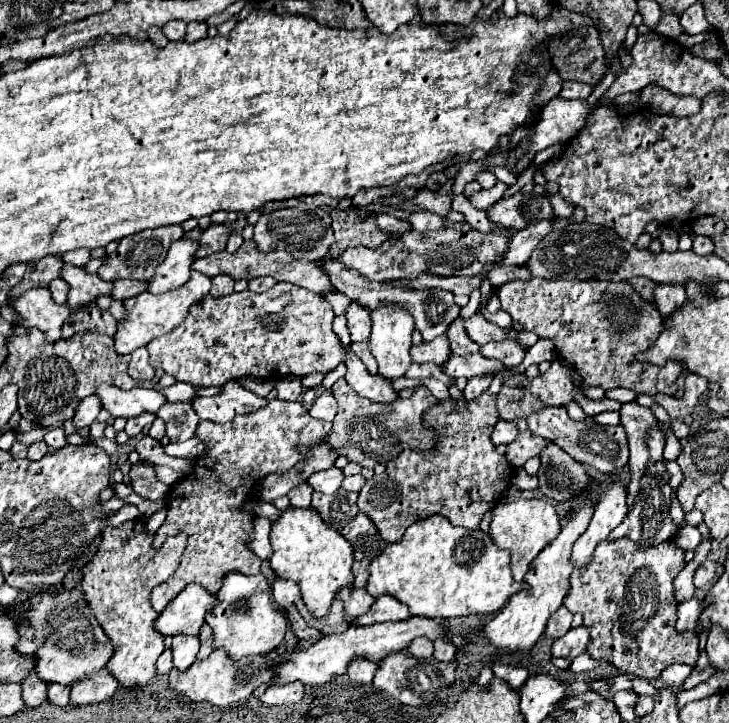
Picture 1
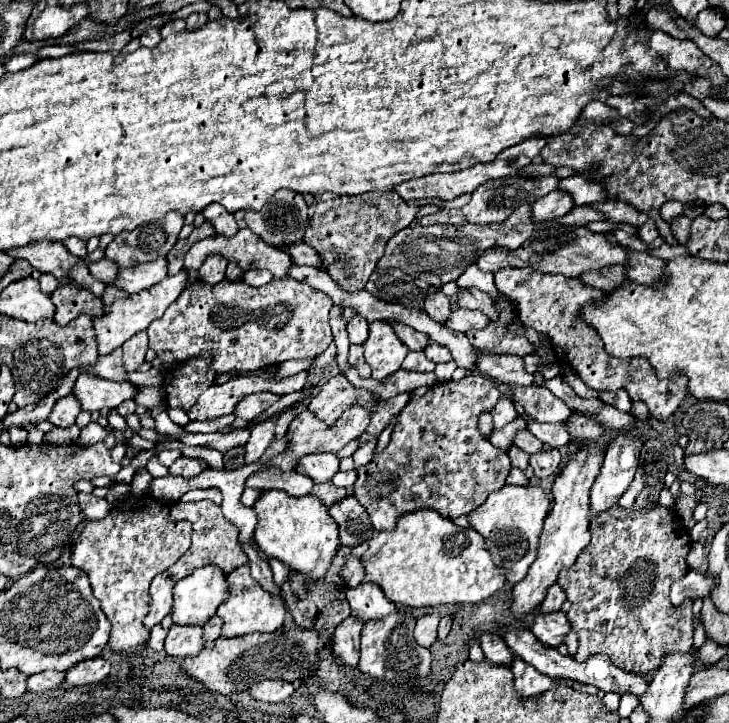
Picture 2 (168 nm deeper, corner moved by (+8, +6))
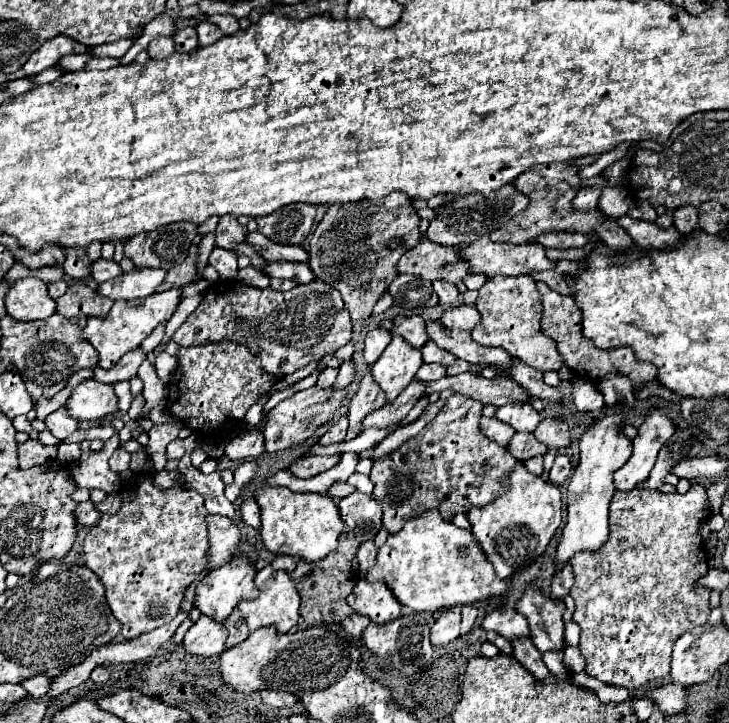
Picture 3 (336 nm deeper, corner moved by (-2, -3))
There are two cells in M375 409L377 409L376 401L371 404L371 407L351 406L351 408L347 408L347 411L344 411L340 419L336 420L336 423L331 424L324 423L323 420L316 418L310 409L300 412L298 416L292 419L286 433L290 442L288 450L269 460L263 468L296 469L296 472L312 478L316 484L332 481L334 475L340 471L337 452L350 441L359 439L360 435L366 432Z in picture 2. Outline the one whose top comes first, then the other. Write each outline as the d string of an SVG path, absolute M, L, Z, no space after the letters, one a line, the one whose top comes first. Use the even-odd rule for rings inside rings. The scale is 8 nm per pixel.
M376 401L371 404L371 407L360 407L360 405L351 406L351 408L347 408L347 411L344 411L340 419L336 420L336 423L331 424L324 423L323 420L316 418L314 413L310 412L310 409L300 412L298 416L292 419L288 427L288 432L286 433L290 442L288 450L269 460L263 468L277 467L291 470L295 469L296 464L299 464L299 460L302 456L322 452L338 452L350 441L359 439L360 435L366 432L375 409L377 409Z
M322 452L302 456L296 464L296 472L312 478L314 483L320 484L332 481L334 475L340 471L337 452Z

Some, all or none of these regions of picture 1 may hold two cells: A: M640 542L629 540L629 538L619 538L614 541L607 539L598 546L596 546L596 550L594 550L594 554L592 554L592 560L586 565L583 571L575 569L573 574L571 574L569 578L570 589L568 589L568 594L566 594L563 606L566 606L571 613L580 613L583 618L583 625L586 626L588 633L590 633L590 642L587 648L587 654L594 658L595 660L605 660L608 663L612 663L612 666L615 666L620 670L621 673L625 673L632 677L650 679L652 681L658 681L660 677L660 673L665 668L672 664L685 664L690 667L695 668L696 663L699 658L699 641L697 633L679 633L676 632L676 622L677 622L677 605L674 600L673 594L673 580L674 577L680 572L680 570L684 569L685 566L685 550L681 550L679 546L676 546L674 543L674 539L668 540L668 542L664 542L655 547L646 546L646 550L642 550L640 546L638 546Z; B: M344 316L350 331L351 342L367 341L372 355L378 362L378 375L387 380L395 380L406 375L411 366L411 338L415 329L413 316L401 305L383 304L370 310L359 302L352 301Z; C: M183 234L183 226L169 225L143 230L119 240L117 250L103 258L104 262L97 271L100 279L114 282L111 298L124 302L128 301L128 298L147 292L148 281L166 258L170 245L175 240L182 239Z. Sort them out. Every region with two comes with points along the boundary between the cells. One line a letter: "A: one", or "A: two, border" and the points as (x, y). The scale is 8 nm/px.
A: one
B: two, border (370, 310), (369, 319), (371, 325), (368, 340)
C: two, border (147, 281), (126, 278), (114, 282)

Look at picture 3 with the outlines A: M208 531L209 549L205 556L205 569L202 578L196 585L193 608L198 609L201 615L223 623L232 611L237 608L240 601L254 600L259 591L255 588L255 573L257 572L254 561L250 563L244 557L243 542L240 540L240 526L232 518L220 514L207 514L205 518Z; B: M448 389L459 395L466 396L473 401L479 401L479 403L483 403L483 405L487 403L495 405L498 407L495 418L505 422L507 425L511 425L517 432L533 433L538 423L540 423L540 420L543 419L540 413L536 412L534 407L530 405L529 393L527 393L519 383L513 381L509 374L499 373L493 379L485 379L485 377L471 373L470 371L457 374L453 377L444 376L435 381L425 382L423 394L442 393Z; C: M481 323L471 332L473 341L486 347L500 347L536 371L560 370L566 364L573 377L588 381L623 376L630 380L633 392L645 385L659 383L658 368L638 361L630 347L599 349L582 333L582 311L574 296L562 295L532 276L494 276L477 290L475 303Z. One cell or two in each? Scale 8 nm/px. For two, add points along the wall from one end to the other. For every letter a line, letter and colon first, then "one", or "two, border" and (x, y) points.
A: two, border (242, 552), (228, 563), (214, 568), (203, 575)
B: two, border (529, 401), (503, 404), (498, 408)
C: two, border (535, 281), (534, 287), (541, 306), (539, 326), (554, 342), (564, 363)

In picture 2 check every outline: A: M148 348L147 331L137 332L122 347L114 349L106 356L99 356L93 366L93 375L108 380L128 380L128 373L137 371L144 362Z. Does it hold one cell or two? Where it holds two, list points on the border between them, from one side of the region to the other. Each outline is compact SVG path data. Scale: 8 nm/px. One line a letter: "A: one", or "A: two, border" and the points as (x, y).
A: two, border (121, 347), (123, 367), (128, 372)

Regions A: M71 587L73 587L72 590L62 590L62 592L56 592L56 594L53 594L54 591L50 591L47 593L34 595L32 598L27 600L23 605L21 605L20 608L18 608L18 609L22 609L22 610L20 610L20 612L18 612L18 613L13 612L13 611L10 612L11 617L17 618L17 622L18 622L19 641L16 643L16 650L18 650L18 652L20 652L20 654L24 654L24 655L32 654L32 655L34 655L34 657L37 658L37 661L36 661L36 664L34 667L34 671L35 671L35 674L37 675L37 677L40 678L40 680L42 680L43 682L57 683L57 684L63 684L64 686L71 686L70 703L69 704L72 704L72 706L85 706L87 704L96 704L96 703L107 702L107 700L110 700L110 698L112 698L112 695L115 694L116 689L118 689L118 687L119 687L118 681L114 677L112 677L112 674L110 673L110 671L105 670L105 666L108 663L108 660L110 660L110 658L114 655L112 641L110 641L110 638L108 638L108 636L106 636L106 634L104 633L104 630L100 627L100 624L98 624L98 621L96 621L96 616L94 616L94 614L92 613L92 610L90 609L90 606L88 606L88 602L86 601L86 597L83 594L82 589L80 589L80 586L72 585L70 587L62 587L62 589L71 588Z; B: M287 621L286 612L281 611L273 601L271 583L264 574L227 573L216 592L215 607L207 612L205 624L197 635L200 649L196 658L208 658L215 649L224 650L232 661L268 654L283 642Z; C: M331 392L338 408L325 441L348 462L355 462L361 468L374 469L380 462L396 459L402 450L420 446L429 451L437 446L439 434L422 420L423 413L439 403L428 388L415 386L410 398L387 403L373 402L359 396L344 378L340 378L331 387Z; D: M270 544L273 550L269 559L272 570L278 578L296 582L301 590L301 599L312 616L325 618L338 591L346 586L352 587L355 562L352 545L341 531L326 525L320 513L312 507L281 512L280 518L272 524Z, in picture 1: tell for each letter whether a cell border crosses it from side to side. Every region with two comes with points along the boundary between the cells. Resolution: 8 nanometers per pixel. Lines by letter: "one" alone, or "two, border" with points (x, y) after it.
A: two, border (104, 669), (99, 669), (90, 677), (77, 681), (71, 687)
B: two, border (205, 624), (212, 631), (212, 647), (214, 649)
C: one
D: one

